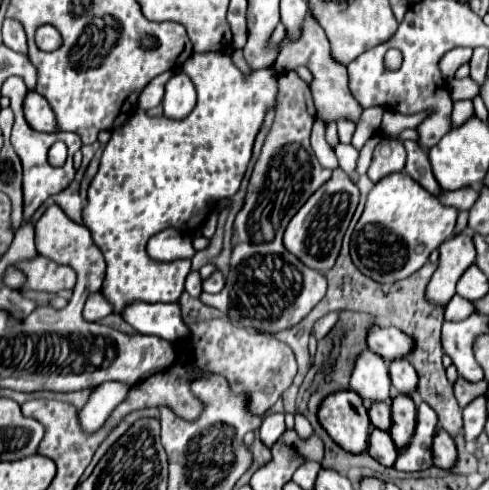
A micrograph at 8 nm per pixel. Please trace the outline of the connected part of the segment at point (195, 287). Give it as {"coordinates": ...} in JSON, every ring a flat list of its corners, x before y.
{"coordinates":[[191,271,191,273,187,275,185,291,187,291,191,297,199,297,199,293,201,293,201,275,199,275,199,271]]}

